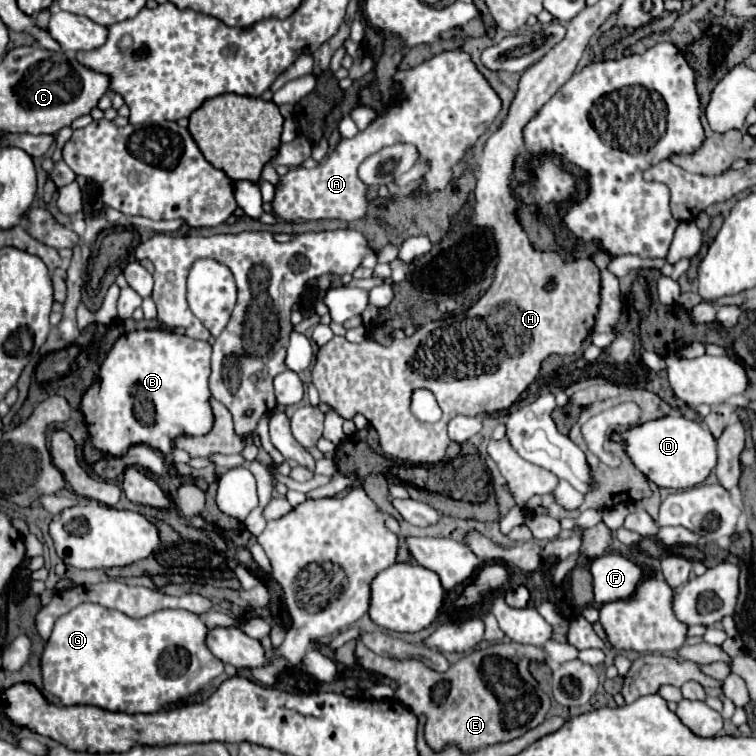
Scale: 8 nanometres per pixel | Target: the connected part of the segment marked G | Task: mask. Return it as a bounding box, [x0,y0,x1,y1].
[40,603,224,713]

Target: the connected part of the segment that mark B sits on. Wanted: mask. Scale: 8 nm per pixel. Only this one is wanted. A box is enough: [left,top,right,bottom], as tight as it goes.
[82,329,212,457]

